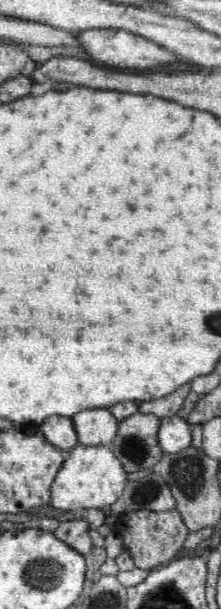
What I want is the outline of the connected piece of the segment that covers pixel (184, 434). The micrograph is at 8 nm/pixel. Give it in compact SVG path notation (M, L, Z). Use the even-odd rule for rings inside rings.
M179 416L163 417L159 419L159 446L163 453L177 453L186 447L191 446L193 435L192 425L187 424L185 418Z

